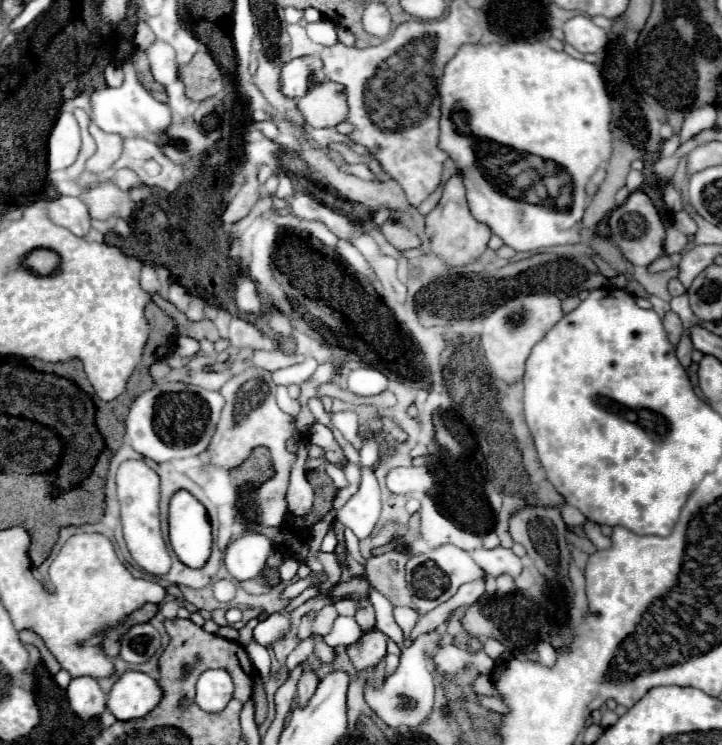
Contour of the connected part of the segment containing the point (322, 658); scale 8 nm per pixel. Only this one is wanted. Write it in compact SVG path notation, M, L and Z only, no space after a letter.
M315 636L315 648L313 648L313 654L315 654L315 660L317 660L319 666L331 664L331 662L335 660L335 648L327 646L327 644L323 642L321 636Z

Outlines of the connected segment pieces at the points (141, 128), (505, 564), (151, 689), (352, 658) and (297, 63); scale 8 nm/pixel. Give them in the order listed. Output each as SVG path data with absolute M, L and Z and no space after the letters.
M135 70L127 74L125 82L119 88L103 88L91 92L91 120L105 132L113 132L119 136L139 136L139 138L149 138L149 136L159 136L163 134L169 124L171 124L171 110L167 104L155 100L135 78Z
M493 548L493 550L473 550L471 552L473 560L491 576L501 576L501 574L509 574L513 578L517 578L523 570L521 566L521 558L517 558L511 550L507 548Z
M125 672L107 696L107 708L117 720L133 720L147 716L163 698L163 690L155 678L143 672Z
M379 630L365 632L355 644L347 646L349 662L359 672L375 668L387 654L387 642L389 642L389 636Z
M301 56L291 60L281 70L281 90L289 98L305 96L307 90L325 82L323 62L315 56Z

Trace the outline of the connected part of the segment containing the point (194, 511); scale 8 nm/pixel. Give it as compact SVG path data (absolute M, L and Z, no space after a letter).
M177 490L169 500L169 542L177 558L189 568L201 568L211 554L211 526L205 506L187 490Z

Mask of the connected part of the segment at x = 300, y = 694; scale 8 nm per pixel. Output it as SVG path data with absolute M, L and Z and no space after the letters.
M303 664L303 678L299 680L299 686L297 686L297 706L299 708L305 708L309 698L313 696L317 688L317 676L315 676L315 670L311 668L311 664Z

